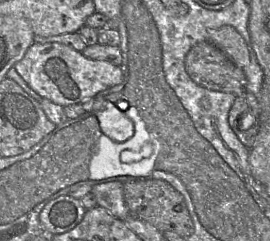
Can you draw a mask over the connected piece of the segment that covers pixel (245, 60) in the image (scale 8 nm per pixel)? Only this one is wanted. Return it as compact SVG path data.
M224 25L209 29L207 41L220 49L239 68L244 68L250 63L251 45L246 43L234 27Z

